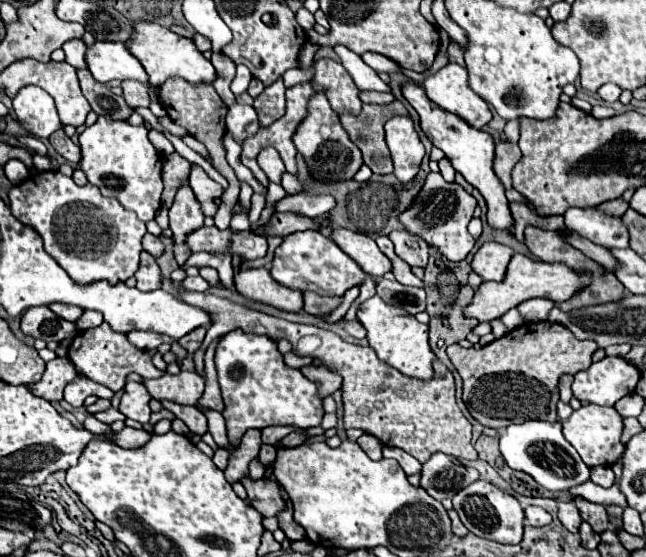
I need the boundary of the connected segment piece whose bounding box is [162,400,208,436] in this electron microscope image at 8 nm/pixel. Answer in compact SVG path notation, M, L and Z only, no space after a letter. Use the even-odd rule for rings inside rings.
M162 400L162 406L168 408L170 412L174 412L176 418L180 418L190 428L190 432L202 436L208 431L205 415L195 406L180 406L170 400Z

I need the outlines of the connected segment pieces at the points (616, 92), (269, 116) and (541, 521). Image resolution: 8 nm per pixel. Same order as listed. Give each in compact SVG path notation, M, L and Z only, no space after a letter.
M604 84L600 90L598 90L598 96L606 102L616 102L622 94L622 88L620 86L614 86L614 84Z
M278 80L272 86L264 88L264 92L260 96L254 98L252 106L258 114L260 126L268 126L268 124L272 124L272 122L276 122L278 118L284 116L284 110L286 110L284 92L286 92L286 88L284 88L282 80Z
M528 506L526 508L526 520L532 524L532 526L546 526L552 522L552 516L540 508L540 506Z

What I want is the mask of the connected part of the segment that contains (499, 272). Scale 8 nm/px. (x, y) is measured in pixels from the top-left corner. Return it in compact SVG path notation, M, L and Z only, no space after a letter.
M486 242L472 260L472 270L482 276L482 280L494 280L502 282L506 274L506 266L510 258L514 256L514 250L510 246L498 244L498 242Z

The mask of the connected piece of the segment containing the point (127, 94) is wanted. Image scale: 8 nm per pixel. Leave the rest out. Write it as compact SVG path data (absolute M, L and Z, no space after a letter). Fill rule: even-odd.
M126 80L122 82L122 90L124 90L124 100L130 108L140 108L140 106L148 106L150 104L150 96L148 96L148 84L142 82L134 82L134 80Z

